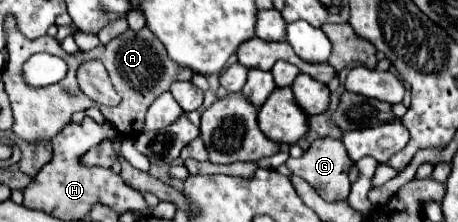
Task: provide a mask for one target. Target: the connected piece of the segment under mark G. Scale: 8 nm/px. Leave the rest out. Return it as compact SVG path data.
M322 137L322 139L312 141L310 149L304 151L302 157L298 157L298 159L292 159L292 157L290 157L290 159L286 161L286 167L288 167L294 175L306 179L306 181L318 191L318 195L320 195L324 201L338 201L338 199L346 199L346 197L350 195L348 171L350 171L352 165L354 165L354 163L352 163L352 159L348 157L342 141L332 139L332 137Z

